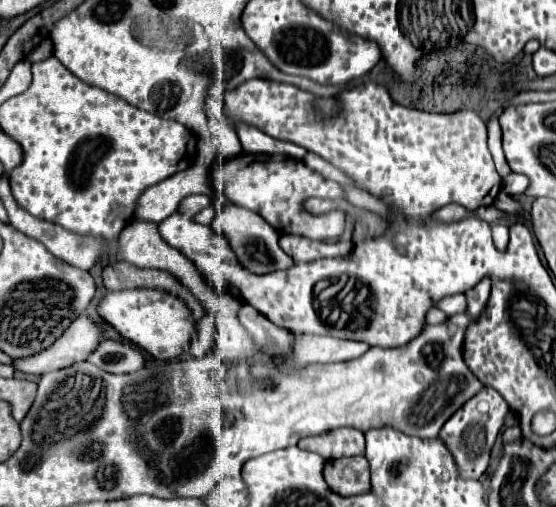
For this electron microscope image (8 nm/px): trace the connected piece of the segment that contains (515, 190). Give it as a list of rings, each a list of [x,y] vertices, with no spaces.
[[[508,174],[504,178],[504,184],[502,184],[502,190],[510,196],[522,194],[526,188],[528,188],[528,178],[522,176],[522,174]]]

